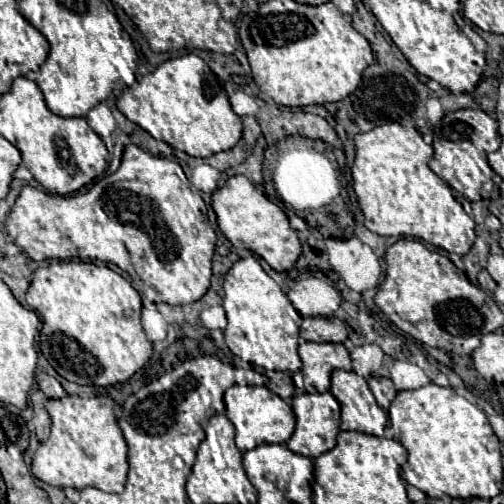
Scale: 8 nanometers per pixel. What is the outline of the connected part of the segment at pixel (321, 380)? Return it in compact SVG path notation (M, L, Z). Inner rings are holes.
M299 341L302 367L292 375L294 385L307 393L329 391L335 369L353 369L353 361L343 343Z

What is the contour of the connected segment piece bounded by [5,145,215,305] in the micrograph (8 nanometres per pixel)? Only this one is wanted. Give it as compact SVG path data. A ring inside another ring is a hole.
M127 145L121 167L81 195L61 197L23 185L5 219L5 231L31 261L96 259L113 263L129 274L141 299L151 303L187 305L199 301L210 288L215 231L209 227L201 195L191 191L177 162L149 155L137 145ZM113 185L117 185L117 207L109 211L101 199L111 195Z

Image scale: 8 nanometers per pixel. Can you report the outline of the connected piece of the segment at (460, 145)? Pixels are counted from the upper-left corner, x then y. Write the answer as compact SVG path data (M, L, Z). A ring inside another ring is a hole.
M459 109L453 113L445 113L443 119L435 125L433 149L435 155L429 161L429 167L435 175L451 185L457 193L467 197L469 201L479 201L490 197L494 189L495 172L487 161L487 151L497 151L501 145L499 125L495 118L481 109Z

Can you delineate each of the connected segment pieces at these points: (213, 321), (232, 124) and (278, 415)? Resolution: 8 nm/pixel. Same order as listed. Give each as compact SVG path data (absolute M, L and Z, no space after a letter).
M221 305L209 307L199 315L199 323L207 329L225 329L227 319L225 319L225 309Z
M185 53L181 57L167 59L153 73L141 77L137 81L137 85L127 87L121 93L121 97L117 99L117 109L129 121L137 123L141 129L145 129L147 133L151 133L153 138L163 139L173 149L185 151L187 155L193 155L193 157L209 157L209 155L219 153L219 151L229 151L241 139L243 123L233 113L233 109L229 105L229 97L227 97L221 81L217 77L209 79L209 71L211 69L207 67L207 63L201 57L197 57L195 53Z
M233 385L225 391L225 407L229 421L235 425L235 443L243 453L265 443L285 443L295 429L293 409L267 387Z

